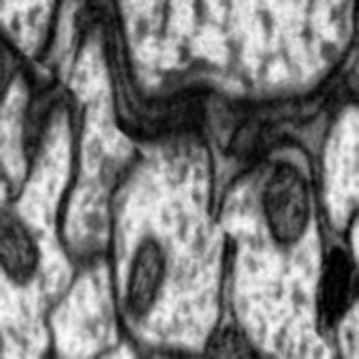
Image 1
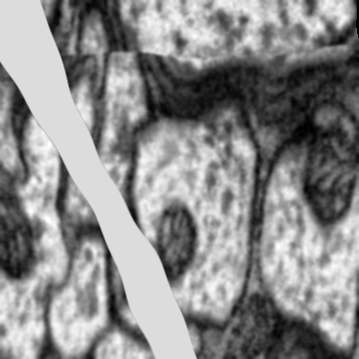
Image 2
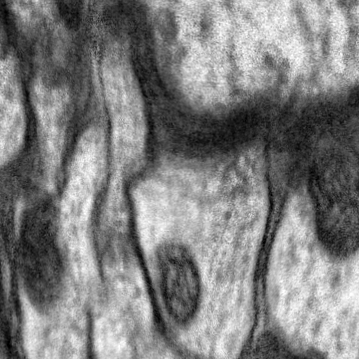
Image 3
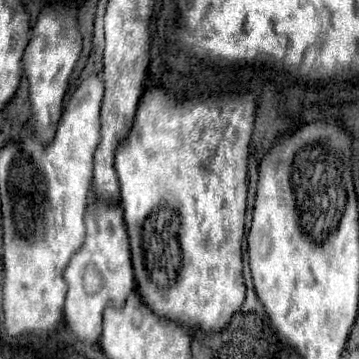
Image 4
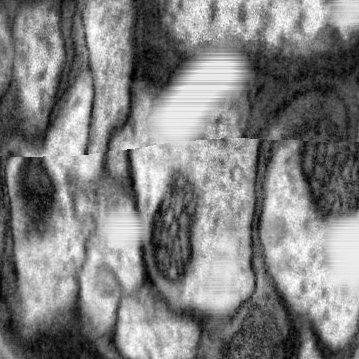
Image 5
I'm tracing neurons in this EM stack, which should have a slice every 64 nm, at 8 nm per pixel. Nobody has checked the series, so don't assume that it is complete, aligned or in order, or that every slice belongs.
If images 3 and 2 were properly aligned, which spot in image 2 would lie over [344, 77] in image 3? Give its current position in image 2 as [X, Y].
[306, 28]

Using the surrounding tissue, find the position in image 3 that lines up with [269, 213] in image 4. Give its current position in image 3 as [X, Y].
[291, 224]

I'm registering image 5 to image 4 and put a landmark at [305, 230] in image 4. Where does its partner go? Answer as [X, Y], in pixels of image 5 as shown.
[320, 216]

